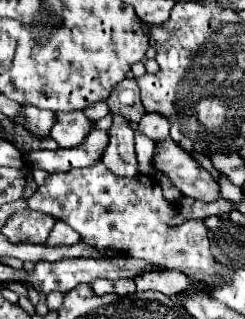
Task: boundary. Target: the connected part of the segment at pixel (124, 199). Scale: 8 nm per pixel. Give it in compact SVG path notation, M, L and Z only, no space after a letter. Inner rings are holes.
M97 161L93 167L49 175L27 203L29 209L51 213L71 225L79 233L80 241L87 245L117 249L131 257L165 265L167 269L187 271L193 277L215 273L215 259L209 251L203 221L187 221L173 229L167 227L167 201L161 195L159 183L147 175L117 177L103 161Z

